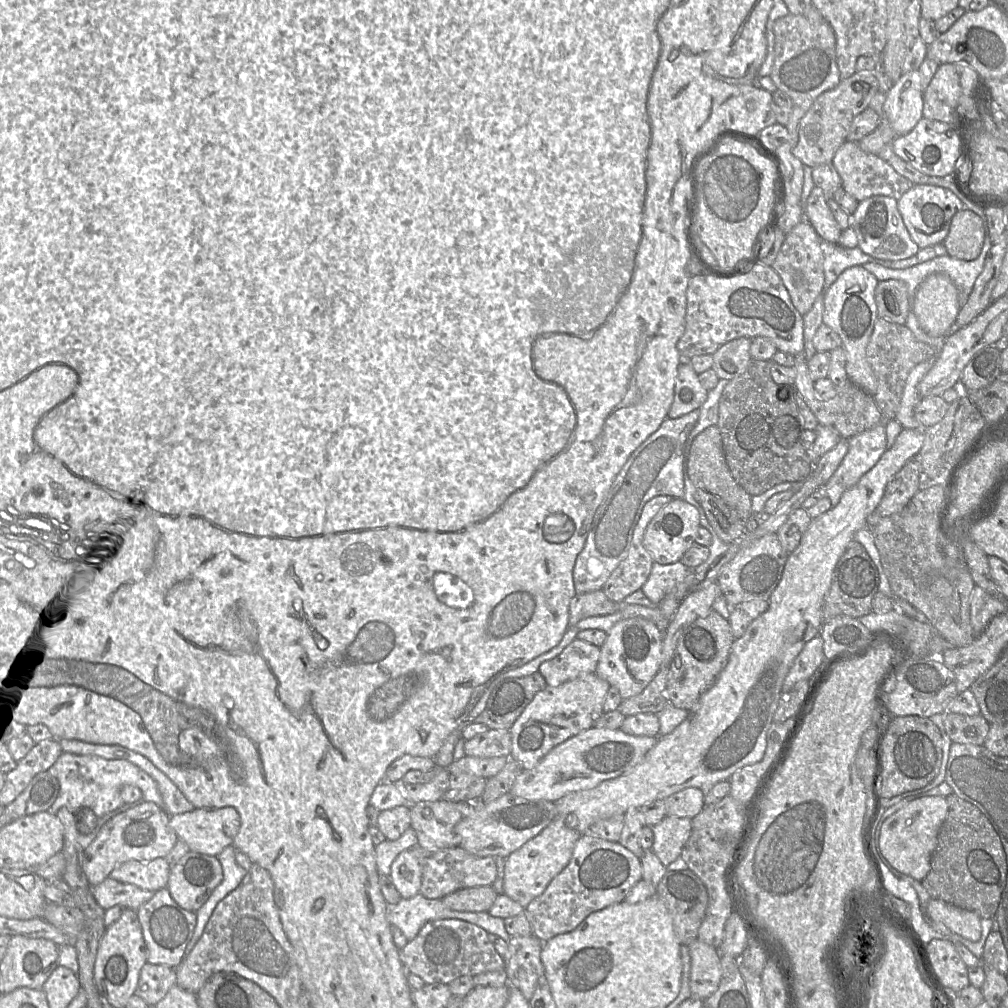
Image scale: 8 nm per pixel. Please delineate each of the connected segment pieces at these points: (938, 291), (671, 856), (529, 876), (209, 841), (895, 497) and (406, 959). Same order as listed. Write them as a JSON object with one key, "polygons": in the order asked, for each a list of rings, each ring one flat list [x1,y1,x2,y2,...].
{"polygons":[[[945,274,929,275,917,288,913,312,922,330,931,337,947,337,960,311,958,290]],[[666,816,651,828,654,834,652,851,667,868,681,856,682,849,691,834,692,819]],[[555,818,537,836,501,862,503,894,526,908,530,902,545,891,553,878,568,865,575,844,580,837,581,834,578,831,567,827,560,818]],[[232,806,218,809,194,808,189,812,170,815,169,822,178,838,184,841,191,851,217,856,227,846,232,846,240,829,240,814]],[[918,454,906,464,887,483,884,495,876,511,881,516,890,516,901,512,919,490,921,464]],[[441,919,426,923,417,936,400,951,402,961,408,972,419,976,426,984,441,983,449,985,461,976,475,976,485,972,505,970,505,960,489,940,488,933,475,924,459,919]]]}

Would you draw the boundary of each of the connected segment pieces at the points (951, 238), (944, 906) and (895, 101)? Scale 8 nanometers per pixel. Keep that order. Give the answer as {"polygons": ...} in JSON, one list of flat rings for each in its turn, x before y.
{"polygons":[[[971,210,956,212,948,235,942,245,948,255,966,261,975,260,981,253,986,236,983,219]],[[932,898,926,910,931,919,942,923,953,933,972,942,980,939,981,918,977,914]],[[918,70,903,73,886,94,884,117,897,136,908,134,923,117,923,90]]]}

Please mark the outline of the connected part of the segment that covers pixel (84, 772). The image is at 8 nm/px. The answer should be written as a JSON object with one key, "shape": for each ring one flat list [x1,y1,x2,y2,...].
{"shape":[[63,752,48,769,60,783,60,791,49,812,56,815,58,810,66,807,73,814,82,807,90,808,99,818,119,808,125,802,120,792,125,785,134,785,142,792,141,801,151,801,163,806,162,796,156,781,144,770,126,759,106,759,96,755,77,755]]}

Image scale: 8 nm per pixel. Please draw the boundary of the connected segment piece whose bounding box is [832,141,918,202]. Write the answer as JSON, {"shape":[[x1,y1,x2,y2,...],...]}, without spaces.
{"shape":[[846,141,834,155,832,164,842,179,844,190,858,202,878,195,899,200,913,185,918,185,913,184,910,180,897,173,879,155,864,152,860,148,859,142,855,141]]}

